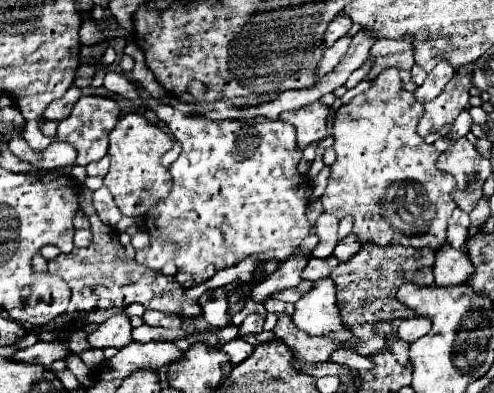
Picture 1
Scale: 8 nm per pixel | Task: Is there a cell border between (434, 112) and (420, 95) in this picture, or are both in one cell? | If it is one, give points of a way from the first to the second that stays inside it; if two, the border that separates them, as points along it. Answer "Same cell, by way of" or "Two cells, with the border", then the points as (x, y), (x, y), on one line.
Two cells, with the border (423, 104), (435, 100), (441, 94), (441, 91), (443, 91), (443, 89), (447, 86), (447, 83), (449, 83), (449, 81), (456, 75), (457, 71)

